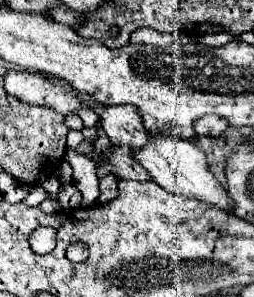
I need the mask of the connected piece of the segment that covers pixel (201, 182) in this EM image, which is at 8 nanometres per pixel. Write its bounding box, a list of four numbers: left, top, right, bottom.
[134,136,234,212]

